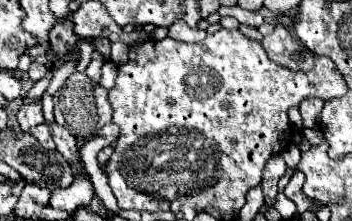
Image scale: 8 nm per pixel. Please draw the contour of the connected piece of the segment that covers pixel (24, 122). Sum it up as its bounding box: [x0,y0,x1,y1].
[18,100,46,132]

